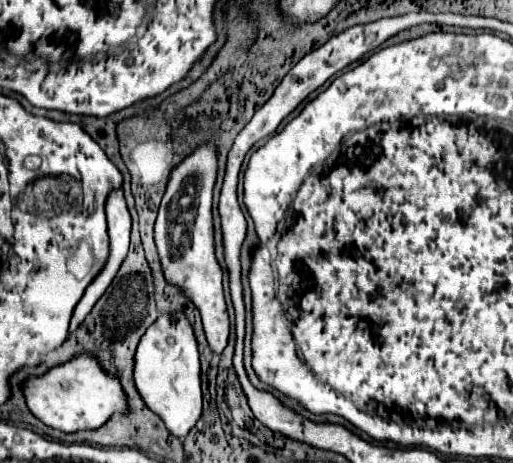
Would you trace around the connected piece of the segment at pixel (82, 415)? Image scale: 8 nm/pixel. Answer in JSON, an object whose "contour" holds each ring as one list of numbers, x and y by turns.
{"contour":[[69,359,63,365,55,365,41,377,27,377,21,385,27,409,43,421,47,427,63,433,77,433,83,429,99,429,113,415,127,415,129,403,121,381,113,381,97,363,87,359]]}

